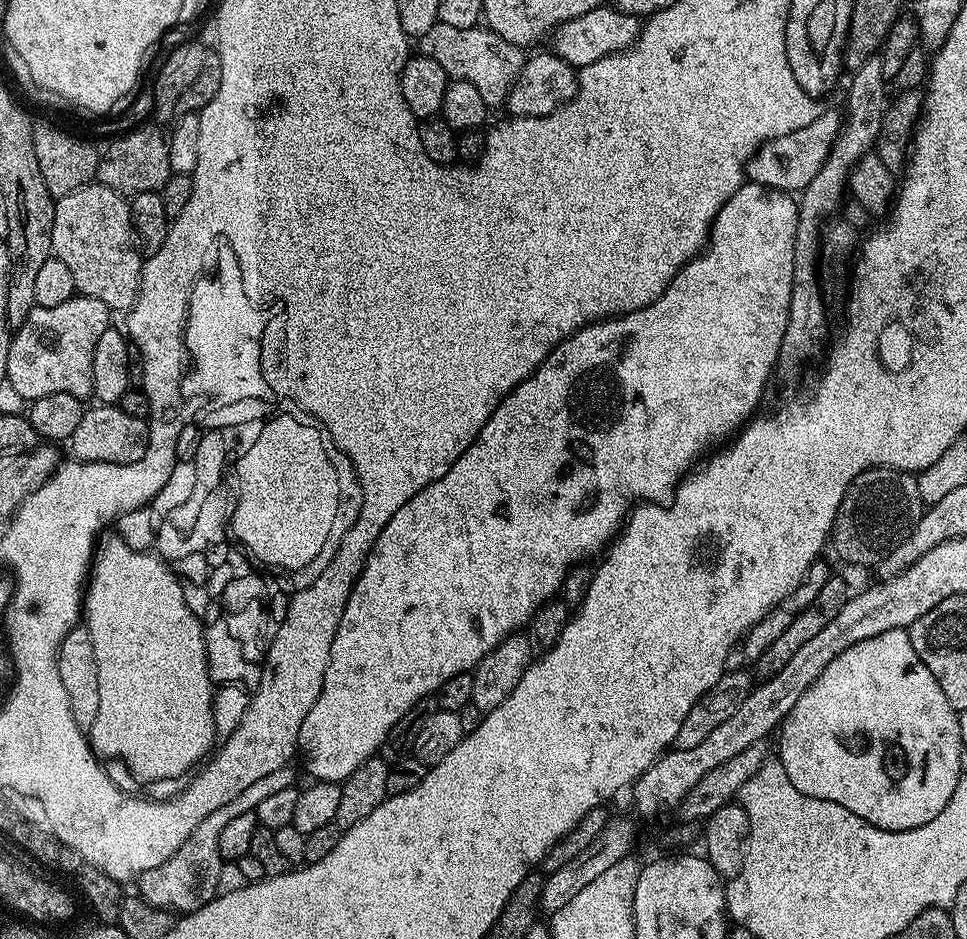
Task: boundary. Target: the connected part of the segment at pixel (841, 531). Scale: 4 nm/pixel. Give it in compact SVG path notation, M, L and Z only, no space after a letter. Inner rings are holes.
M868 468L862 474L858 474L858 478L854 478L854 482L846 490L846 494L840 503L840 509L836 515L836 524L832 527L832 534L830 537L830 548L833 548L842 559L848 564L869 564L875 566L879 564L880 559L885 556L890 550L894 550L906 537L912 532L912 528L920 520L920 516L924 513L926 505L922 497L919 496L918 480L911 472L900 472L897 468Z

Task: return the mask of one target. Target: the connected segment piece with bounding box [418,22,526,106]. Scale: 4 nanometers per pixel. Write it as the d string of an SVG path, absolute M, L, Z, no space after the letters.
M438 22L434 26L430 26L430 30L426 30L424 36L419 37L418 44L420 44L419 51L425 56L434 58L434 62L438 62L438 66L442 66L442 70L446 70L446 74L452 80L465 80L470 82L470 86L476 87L478 94L482 94L482 102L486 102L490 106L503 105L507 101L508 91L512 88L517 74L523 70L526 59L525 49L506 42L506 38L494 34L486 26L459 28Z

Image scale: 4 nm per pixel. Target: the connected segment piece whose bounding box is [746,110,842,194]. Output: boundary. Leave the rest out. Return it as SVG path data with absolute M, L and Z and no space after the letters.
M824 110L814 118L814 122L802 126L802 130L794 130L790 134L782 134L773 140L767 140L756 149L752 159L748 161L747 179L754 184L765 184L768 188L776 188L779 192L802 193L826 162L839 136L841 121L842 116L839 111L836 113Z

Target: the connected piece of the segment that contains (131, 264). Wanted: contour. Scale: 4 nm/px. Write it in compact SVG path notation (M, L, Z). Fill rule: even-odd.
M93 182L59 197L54 210L52 255L66 262L79 295L98 298L109 310L128 310L135 304L140 292L142 253L132 235L129 201L119 192Z

